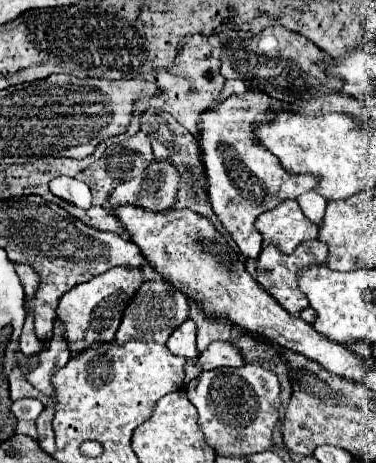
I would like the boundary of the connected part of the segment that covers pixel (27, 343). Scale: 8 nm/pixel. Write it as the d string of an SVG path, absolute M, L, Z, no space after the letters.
M28 314L22 328L22 336L20 336L20 350L24 354L34 354L34 352L42 352L44 350L44 344L36 338L32 320L34 320L34 314Z

